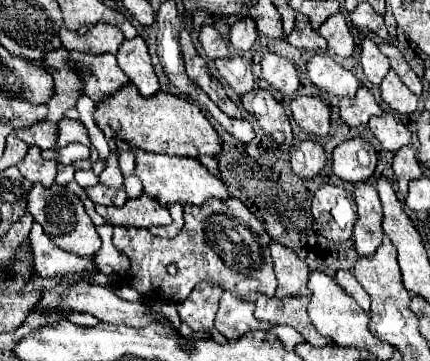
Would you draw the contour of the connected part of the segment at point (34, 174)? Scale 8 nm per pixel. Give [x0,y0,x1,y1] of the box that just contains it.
[17,146,57,186]

